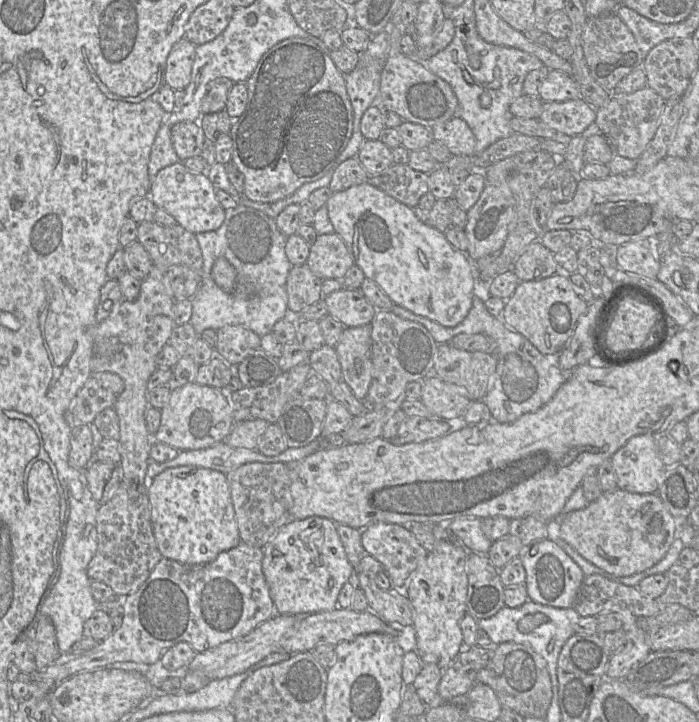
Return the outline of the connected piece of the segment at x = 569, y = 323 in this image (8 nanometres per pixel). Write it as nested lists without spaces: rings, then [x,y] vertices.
[[[554,274],[541,280],[520,281],[504,305],[502,320],[526,337],[542,354],[559,353],[572,337],[587,304],[569,277]]]

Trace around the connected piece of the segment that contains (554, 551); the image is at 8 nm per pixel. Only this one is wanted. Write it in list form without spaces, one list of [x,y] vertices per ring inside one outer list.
[[[542,539],[526,546],[521,554],[526,571],[526,589],[530,600],[555,608],[574,607],[584,573],[578,564],[554,541]]]

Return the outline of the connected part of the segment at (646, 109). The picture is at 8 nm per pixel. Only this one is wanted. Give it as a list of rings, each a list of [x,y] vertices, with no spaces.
[[[648,86],[626,95],[612,95],[609,101],[601,108],[596,109],[595,128],[607,139],[612,151],[622,157],[637,160],[654,137],[660,122],[666,100]]]

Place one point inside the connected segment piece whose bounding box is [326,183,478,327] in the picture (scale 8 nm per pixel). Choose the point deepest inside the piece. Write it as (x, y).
(414, 264)

